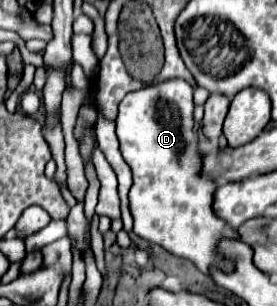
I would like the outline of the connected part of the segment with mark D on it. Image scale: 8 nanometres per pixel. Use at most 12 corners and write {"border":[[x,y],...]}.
{"border":[[141,87],[119,103],[135,233],[211,269],[239,233],[199,171],[193,87]]}

